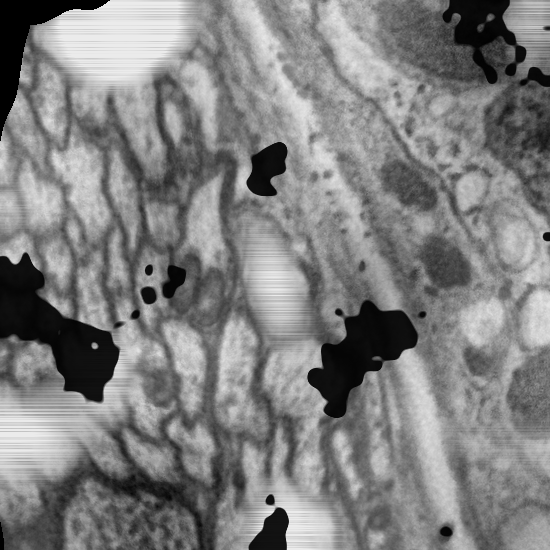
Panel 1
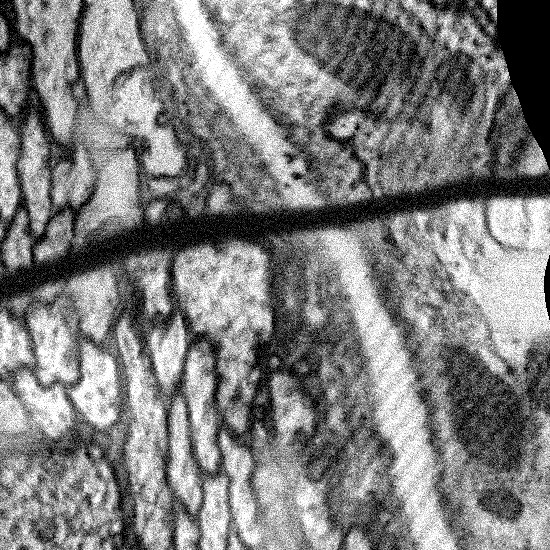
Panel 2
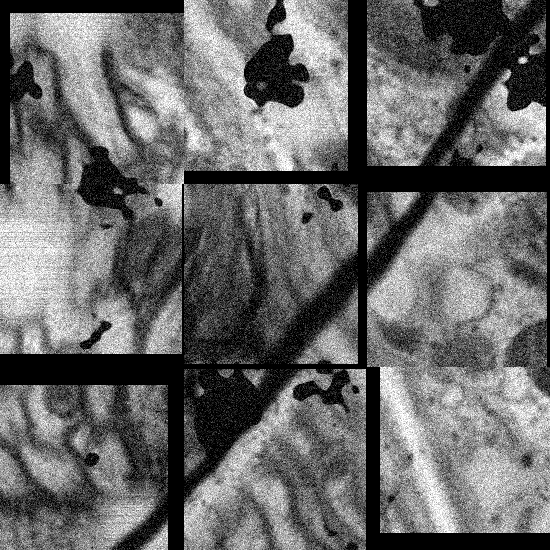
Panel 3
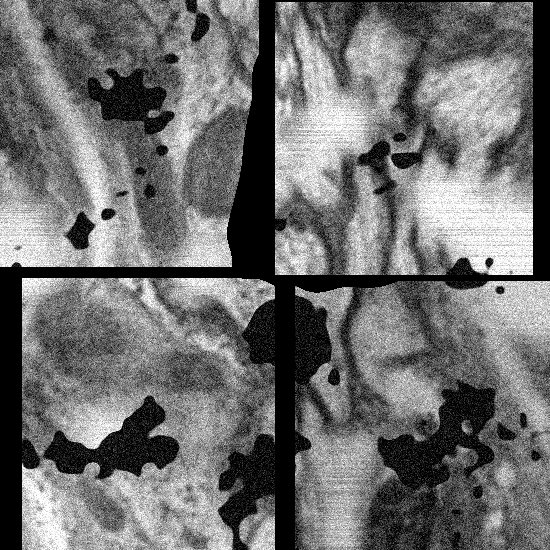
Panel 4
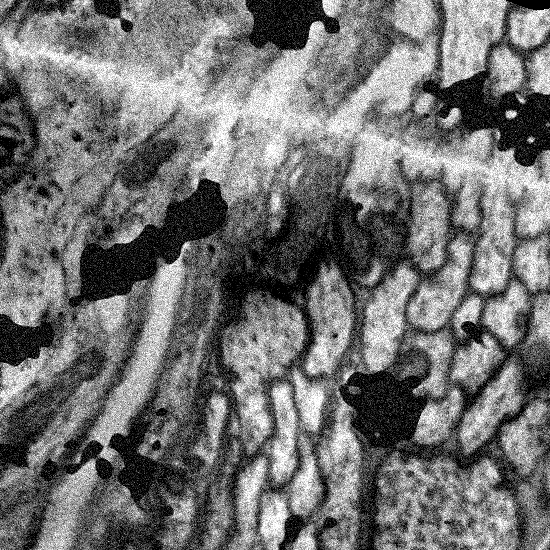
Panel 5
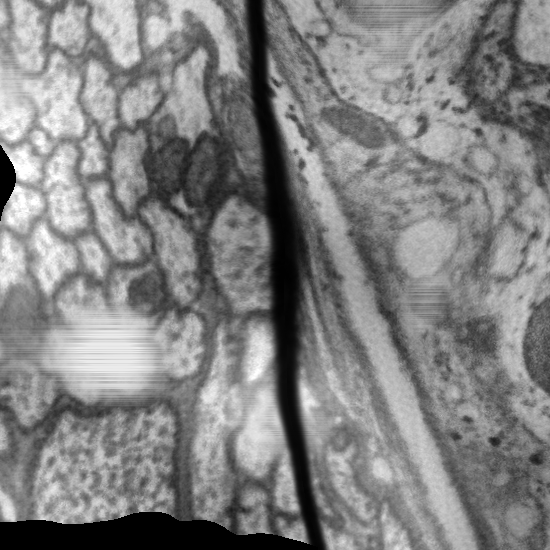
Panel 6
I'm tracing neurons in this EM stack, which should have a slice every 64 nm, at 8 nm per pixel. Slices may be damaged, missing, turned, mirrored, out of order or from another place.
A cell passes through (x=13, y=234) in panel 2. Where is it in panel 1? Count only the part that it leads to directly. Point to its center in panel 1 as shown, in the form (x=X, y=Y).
(x=120, y=272)

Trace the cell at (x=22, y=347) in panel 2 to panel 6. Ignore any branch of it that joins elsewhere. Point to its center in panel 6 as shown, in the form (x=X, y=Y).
(x=86, y=309)

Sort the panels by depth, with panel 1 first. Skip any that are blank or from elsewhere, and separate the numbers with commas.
1, 3, 6, 5, 4, 2

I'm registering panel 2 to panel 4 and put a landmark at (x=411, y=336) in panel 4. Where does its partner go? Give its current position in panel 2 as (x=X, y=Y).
(x=130, y=44)

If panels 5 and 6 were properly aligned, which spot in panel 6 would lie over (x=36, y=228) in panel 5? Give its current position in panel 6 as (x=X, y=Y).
(x=506, y=164)

